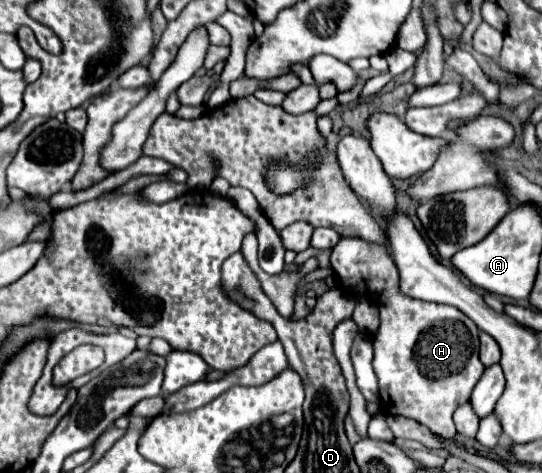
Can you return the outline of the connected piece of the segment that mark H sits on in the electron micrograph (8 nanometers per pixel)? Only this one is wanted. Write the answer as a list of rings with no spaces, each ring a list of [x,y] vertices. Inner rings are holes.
[[[342,238],[332,250],[330,262],[334,266],[334,274],[340,284],[351,290],[353,294],[371,297],[380,308],[380,328],[372,336],[372,344],[374,344],[372,366],[378,378],[382,412],[390,416],[412,418],[444,438],[454,438],[456,428],[452,422],[452,414],[460,404],[470,400],[472,388],[484,374],[484,366],[478,358],[478,346],[480,346],[478,326],[472,324],[472,320],[464,316],[464,312],[460,312],[458,308],[424,302],[402,294],[398,286],[398,268],[390,258],[388,250],[380,244],[370,244],[362,238]]]

